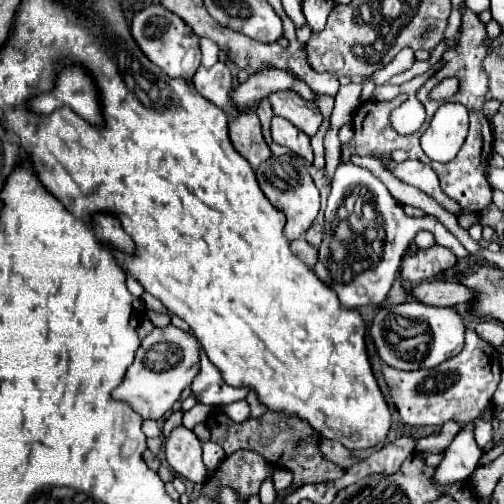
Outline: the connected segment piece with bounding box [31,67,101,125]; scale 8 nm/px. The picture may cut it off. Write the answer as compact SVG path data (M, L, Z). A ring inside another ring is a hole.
M65 67L65 71L57 77L55 91L47 95L39 95L33 99L33 111L51 113L61 105L69 105L83 119L93 121L93 125L101 125L101 111L97 105L97 87L85 75L83 67Z

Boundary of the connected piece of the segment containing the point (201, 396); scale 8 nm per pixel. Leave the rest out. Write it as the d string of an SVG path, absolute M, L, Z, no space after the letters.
M203 349L199 353L199 365L201 365L199 375L191 383L191 391L197 395L199 403L205 403L205 405L211 405L211 407L223 407L227 403L245 399L247 393L251 391L249 387L241 387L241 389L229 387L223 381L221 371L207 359Z

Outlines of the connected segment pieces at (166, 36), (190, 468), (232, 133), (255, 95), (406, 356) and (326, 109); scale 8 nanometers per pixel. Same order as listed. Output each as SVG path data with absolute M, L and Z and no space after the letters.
M149 5L143 11L139 11L133 17L131 23L133 37L141 51L149 57L151 63L161 67L165 75L169 77L183 77L191 79L197 67L201 65L201 47L199 47L199 37L189 29L185 21L181 21L179 15L171 13L163 5Z
M175 427L165 439L167 463L191 483L205 481L207 467L201 461L201 441L187 427Z
M253 111L241 113L229 121L229 137L233 147L249 161L253 169L271 157L271 149L261 135L261 125Z
M265 65L253 75L249 75L249 79L241 83L235 91L231 91L231 99L235 101L239 109L245 109L245 107L251 107L255 101L265 99L269 93L279 91L279 89L293 89L301 93L303 99L307 101L313 101L315 97L315 93L301 79L293 79L285 71Z
M417 301L381 307L371 323L369 335L383 363L395 369L431 369L463 349L463 321L455 309L431 307Z
M317 94L315 105L319 108L324 118L330 119L335 99L328 95Z

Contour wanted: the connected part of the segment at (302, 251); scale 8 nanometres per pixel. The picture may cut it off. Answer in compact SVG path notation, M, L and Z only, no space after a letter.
M297 239L291 243L291 251L295 257L299 257L307 267L313 267L313 263L317 261L317 251L305 241L305 239Z

